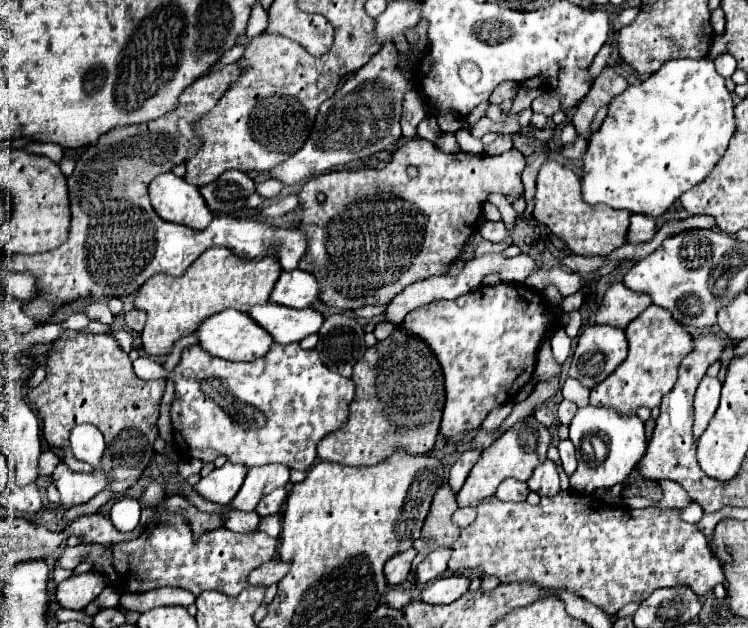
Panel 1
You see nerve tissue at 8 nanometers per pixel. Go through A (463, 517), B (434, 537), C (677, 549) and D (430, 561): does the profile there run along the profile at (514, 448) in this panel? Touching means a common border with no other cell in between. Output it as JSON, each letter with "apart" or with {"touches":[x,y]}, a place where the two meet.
{"A":{"touches":[467,505]},"B":{"touches":[456,500]},"C":{"touches":[484,498]},"D":"apart"}

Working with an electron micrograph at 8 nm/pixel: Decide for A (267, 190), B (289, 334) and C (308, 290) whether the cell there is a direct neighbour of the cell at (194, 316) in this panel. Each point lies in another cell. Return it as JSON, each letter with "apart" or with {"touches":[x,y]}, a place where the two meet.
{"A":"apart","B":{"touches":[256,304]},"C":{"touches":[275,284]}}

